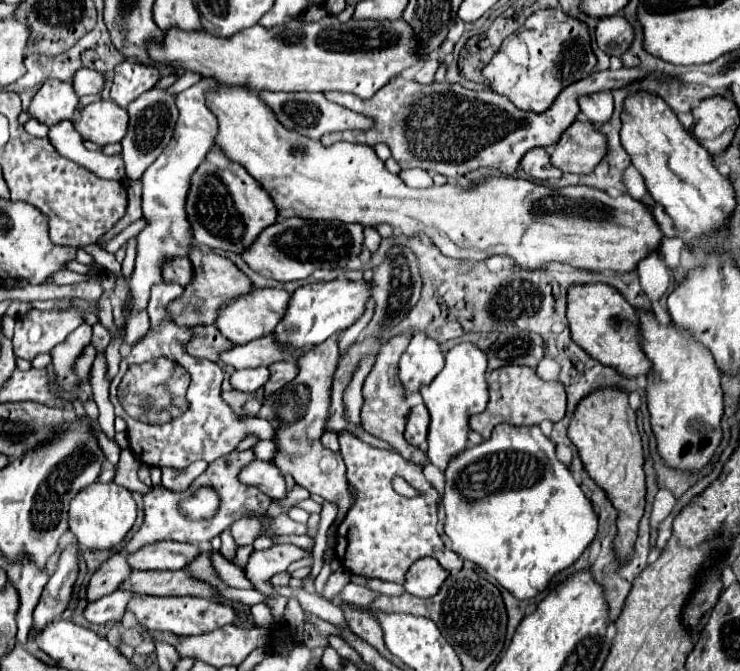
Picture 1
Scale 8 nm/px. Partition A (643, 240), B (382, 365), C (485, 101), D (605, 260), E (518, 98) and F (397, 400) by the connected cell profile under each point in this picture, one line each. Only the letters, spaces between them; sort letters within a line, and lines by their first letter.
A D
B F
C
E

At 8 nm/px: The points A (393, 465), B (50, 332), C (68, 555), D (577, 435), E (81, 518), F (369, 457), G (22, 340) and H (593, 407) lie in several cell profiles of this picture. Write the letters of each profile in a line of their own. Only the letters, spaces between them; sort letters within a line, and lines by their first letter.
A F
B G
C
D H
E

